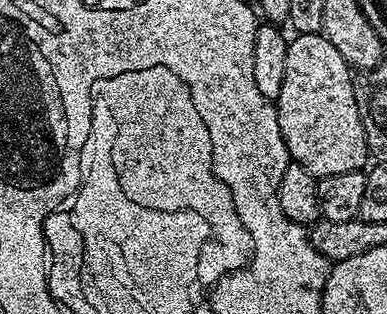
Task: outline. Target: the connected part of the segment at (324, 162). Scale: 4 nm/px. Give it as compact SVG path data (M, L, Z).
M295 35L288 42L285 57L285 81L281 81L281 93L277 100L281 137L287 146L288 156L300 163L307 172L316 177L333 173L363 171L368 166L369 152L367 134L357 109L355 80L352 68L347 66L345 57L333 49L333 45L322 35Z

